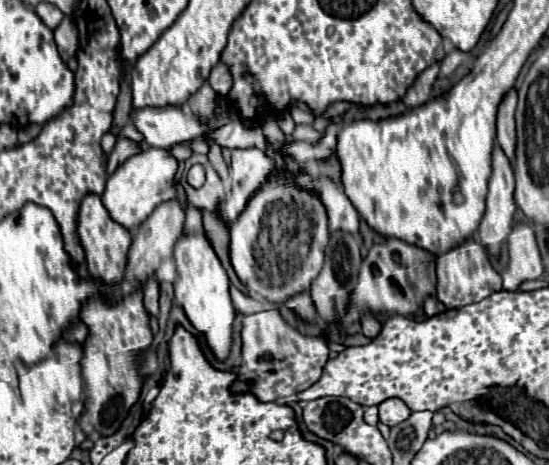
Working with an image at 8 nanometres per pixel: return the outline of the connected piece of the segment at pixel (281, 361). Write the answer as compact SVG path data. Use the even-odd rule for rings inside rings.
M262 311L262 313L254 313L254 315L246 315L242 319L242 331L240 331L240 339L242 339L242 355L240 355L240 365L234 369L236 371L236 381L232 383L232 391L234 393L252 393L256 395L258 401L272 401L272 403L282 403L280 399L288 399L298 395L300 391L312 387L320 375L322 369L328 361L328 345L322 337L308 337L298 333L294 327L290 327L278 311Z

